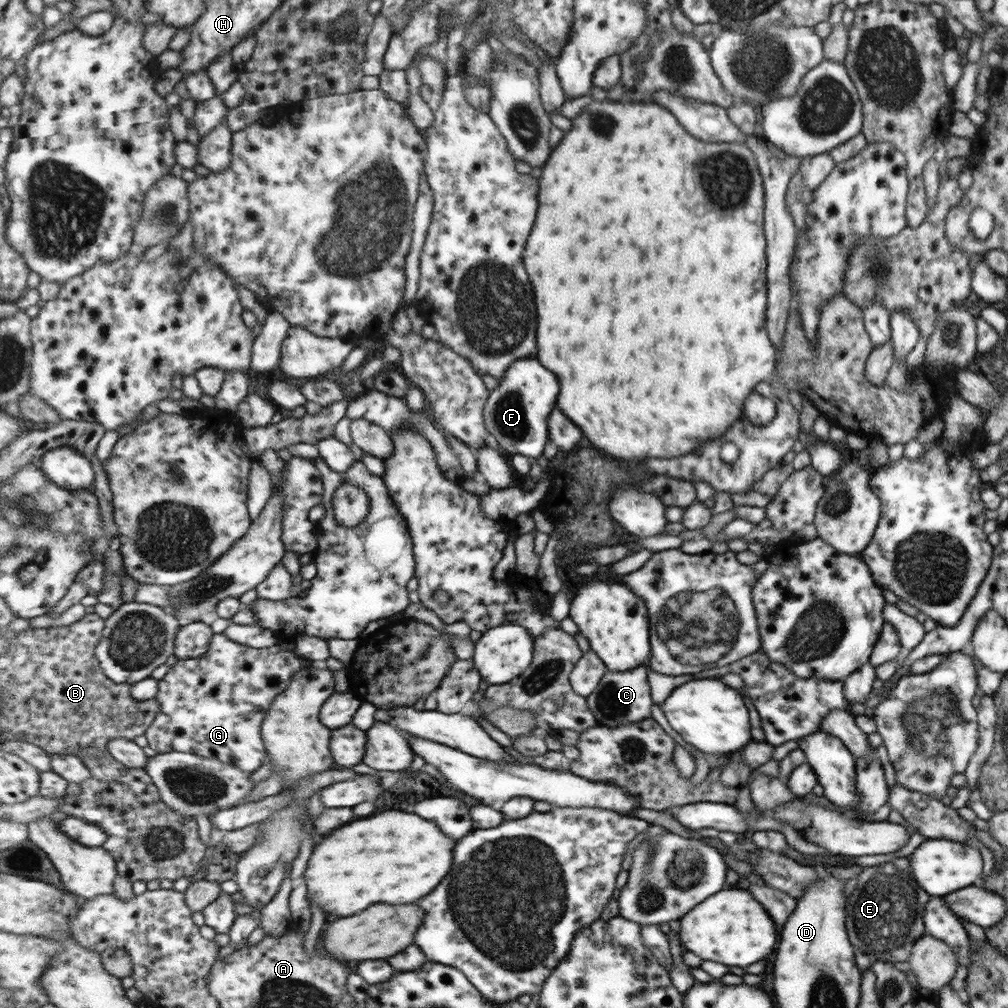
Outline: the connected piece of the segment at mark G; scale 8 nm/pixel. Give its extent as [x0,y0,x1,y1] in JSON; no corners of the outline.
[146,632,303,773]

